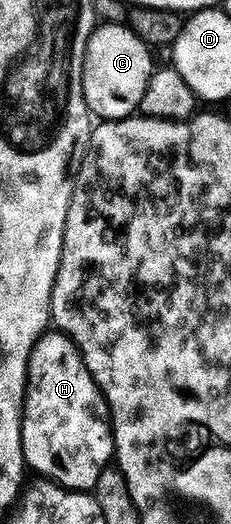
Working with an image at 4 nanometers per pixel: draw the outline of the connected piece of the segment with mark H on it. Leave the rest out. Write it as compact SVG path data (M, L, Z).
M45 331L28 359L24 416L20 419L24 462L41 477L74 492L95 489L98 474L114 456L112 422L104 393L94 382L76 343L65 332Z

